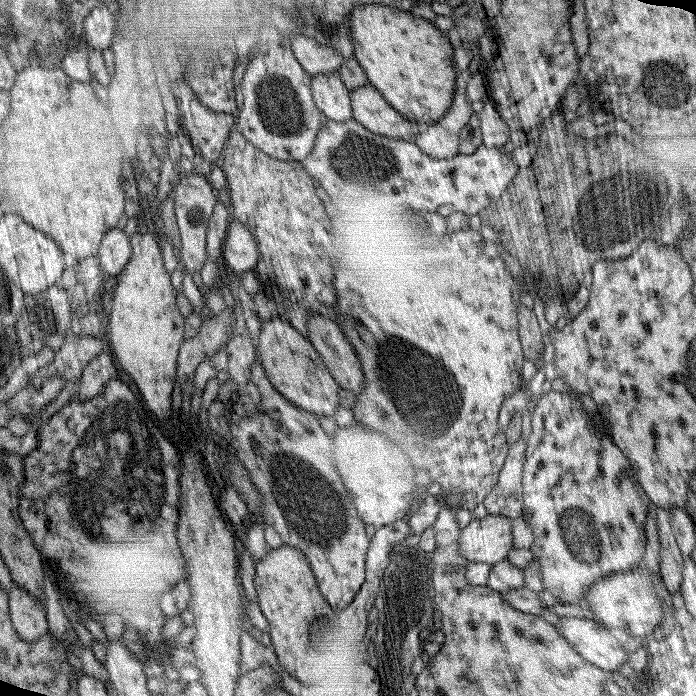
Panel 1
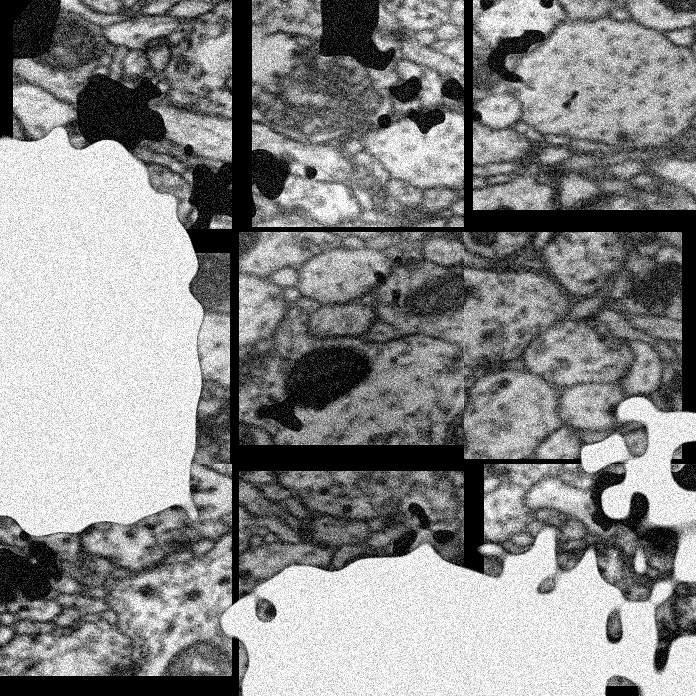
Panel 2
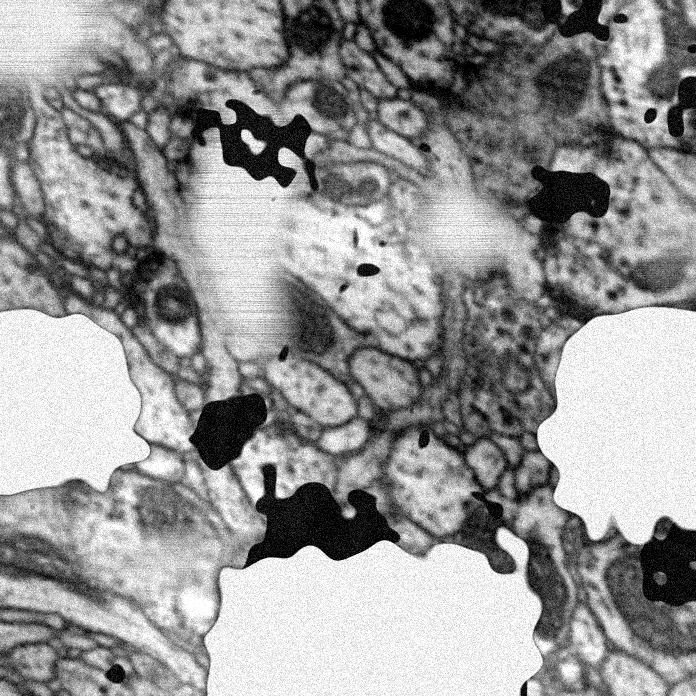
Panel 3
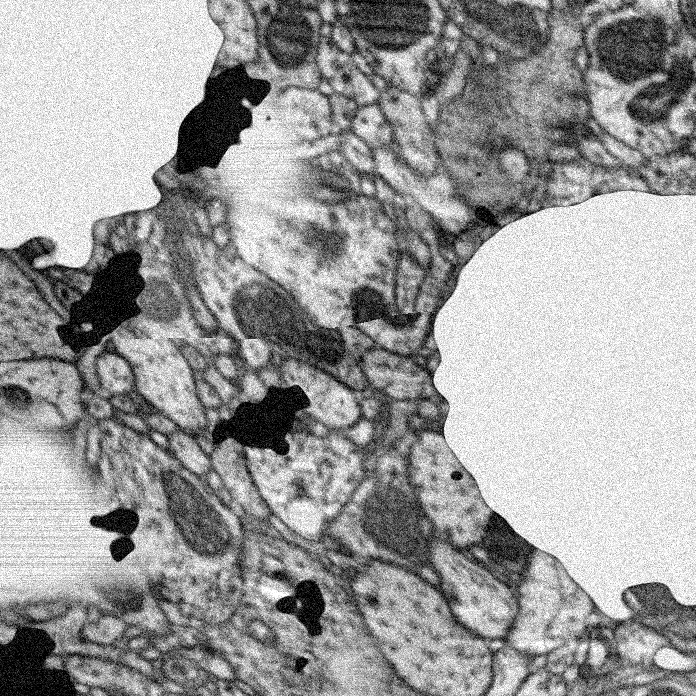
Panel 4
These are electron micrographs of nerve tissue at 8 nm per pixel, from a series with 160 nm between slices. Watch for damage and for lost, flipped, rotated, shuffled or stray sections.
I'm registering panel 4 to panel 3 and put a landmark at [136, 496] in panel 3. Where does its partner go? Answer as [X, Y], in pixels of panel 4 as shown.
[164, 482]

